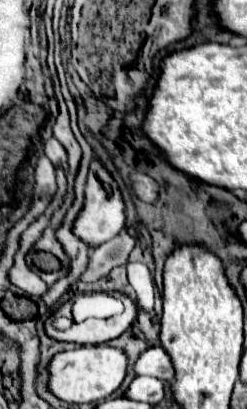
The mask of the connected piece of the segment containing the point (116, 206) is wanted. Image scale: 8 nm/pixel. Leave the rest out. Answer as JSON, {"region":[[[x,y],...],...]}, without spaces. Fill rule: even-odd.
{"region":[[[93,160],[91,168],[89,168],[89,176],[87,176],[87,184],[85,184],[85,200],[83,200],[83,208],[77,214],[75,222],[73,222],[73,234],[77,238],[81,238],[91,250],[101,246],[103,242],[111,240],[113,236],[119,234],[119,230],[125,224],[125,204],[121,200],[121,192],[117,182],[111,178],[111,174],[107,172],[107,168],[99,162]]]}

